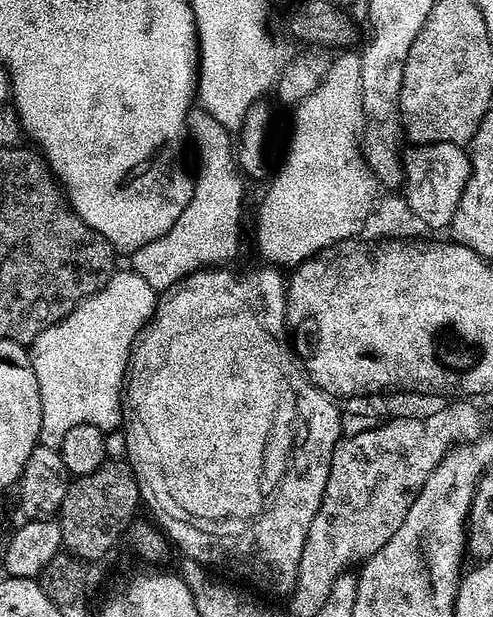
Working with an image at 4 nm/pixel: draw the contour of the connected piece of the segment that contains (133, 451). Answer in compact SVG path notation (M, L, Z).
M259 264L253 270L224 270L228 268L207 268L196 270L192 274L185 277L179 284L167 295L168 298L159 303L156 312L152 316L151 322L148 323L141 337L136 339L136 345L132 348L132 356L128 360L128 372L124 379L124 393L122 395L122 435L126 440L126 461L132 465L132 471L136 477L138 484L138 492L140 493L141 503L152 512L156 518L155 523L159 529L165 534L165 537L176 547L176 545L184 552L185 559L207 564L209 567L221 566L224 570L229 570L232 574L237 574L240 578L245 578L252 586L257 586L260 590L265 590L268 594L284 594L291 595L292 589L296 586L296 577L298 576L298 564L302 560L302 548L306 544L306 536L310 532L310 520L314 520L314 516L318 512L318 508L322 504L322 496L326 488L326 480L330 472L330 460L337 442L341 439L341 434L337 431L339 417L334 402L328 397L324 391L312 384L311 378L296 363L296 358L292 355L292 350L288 347L288 334L284 331L284 322L286 323L286 307L288 305L288 283L285 275L277 267L271 264Z

